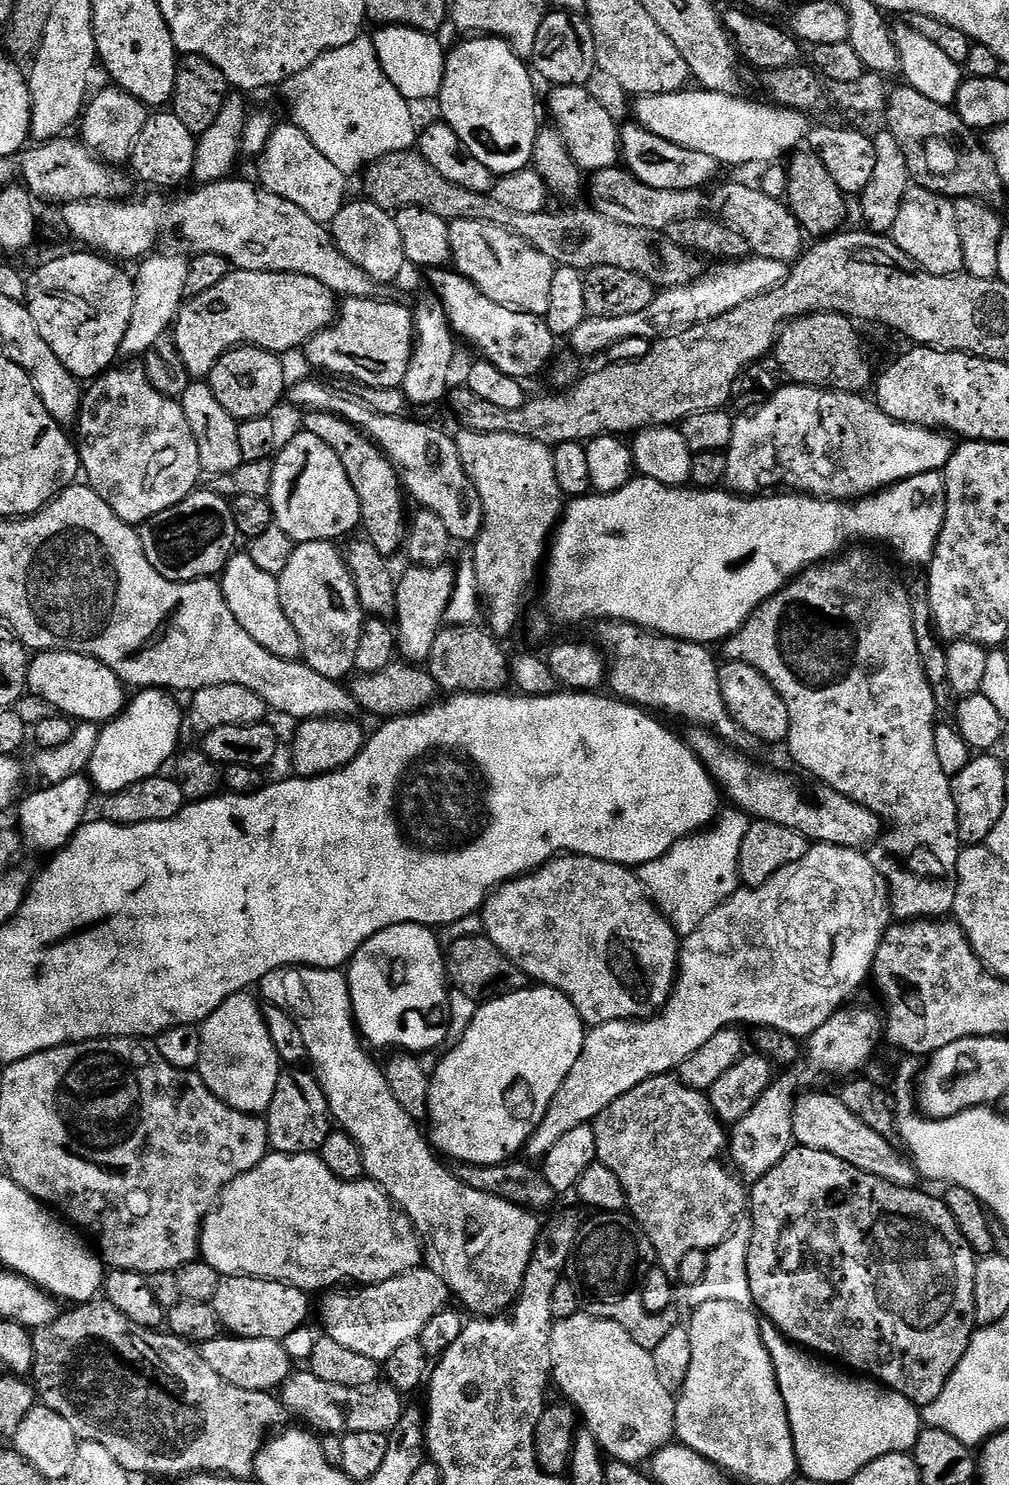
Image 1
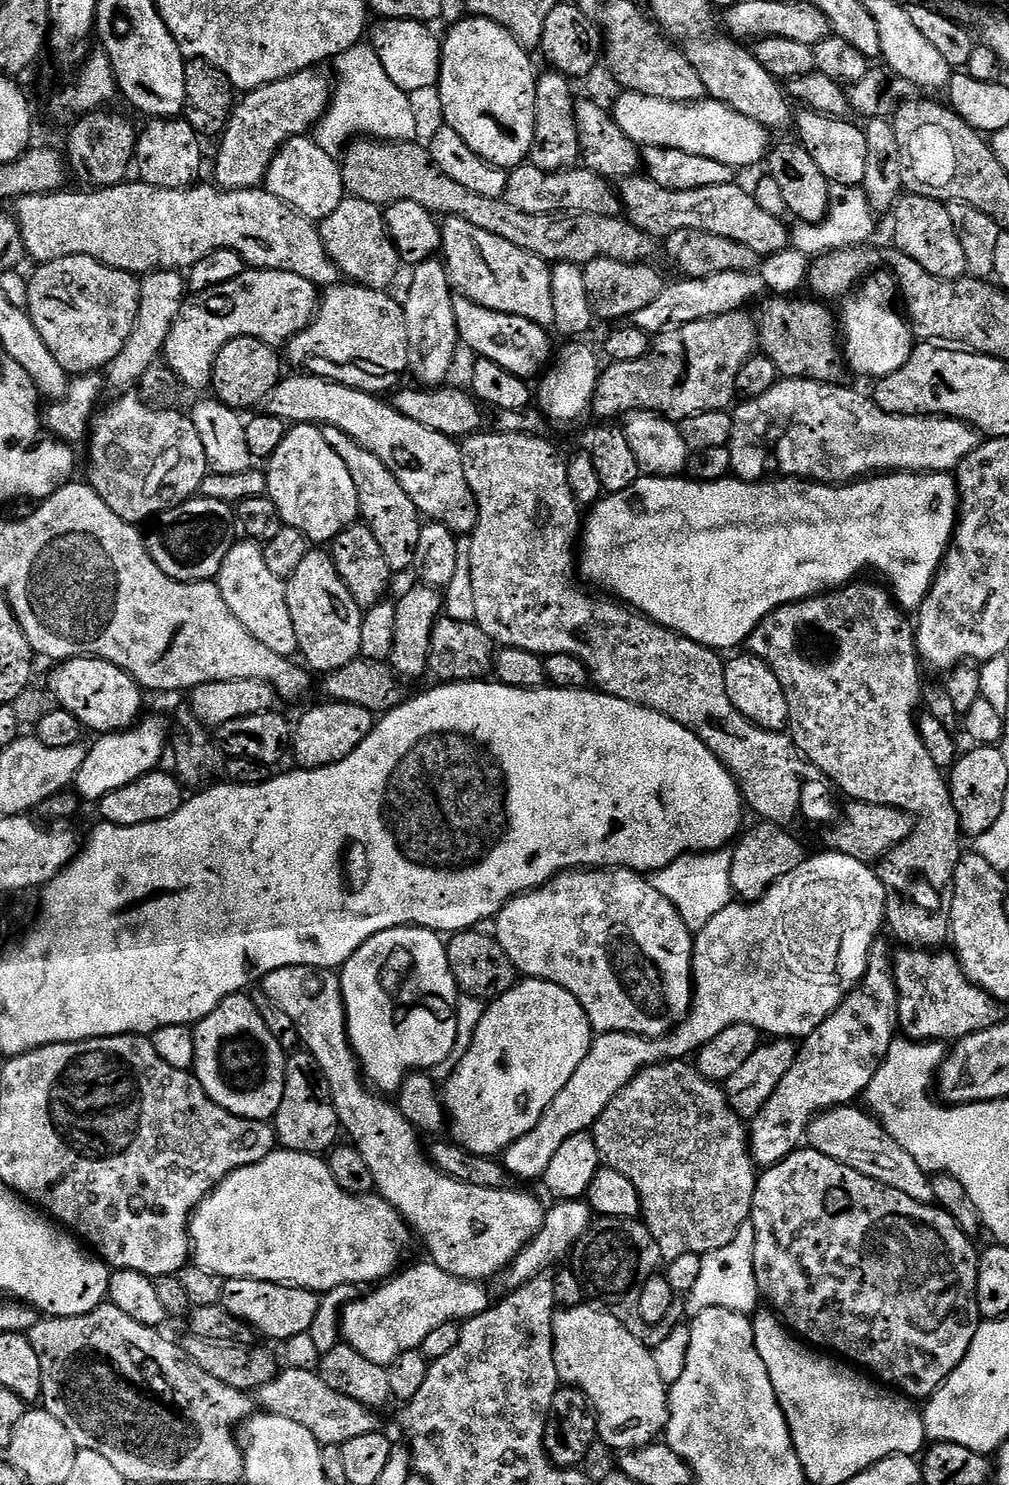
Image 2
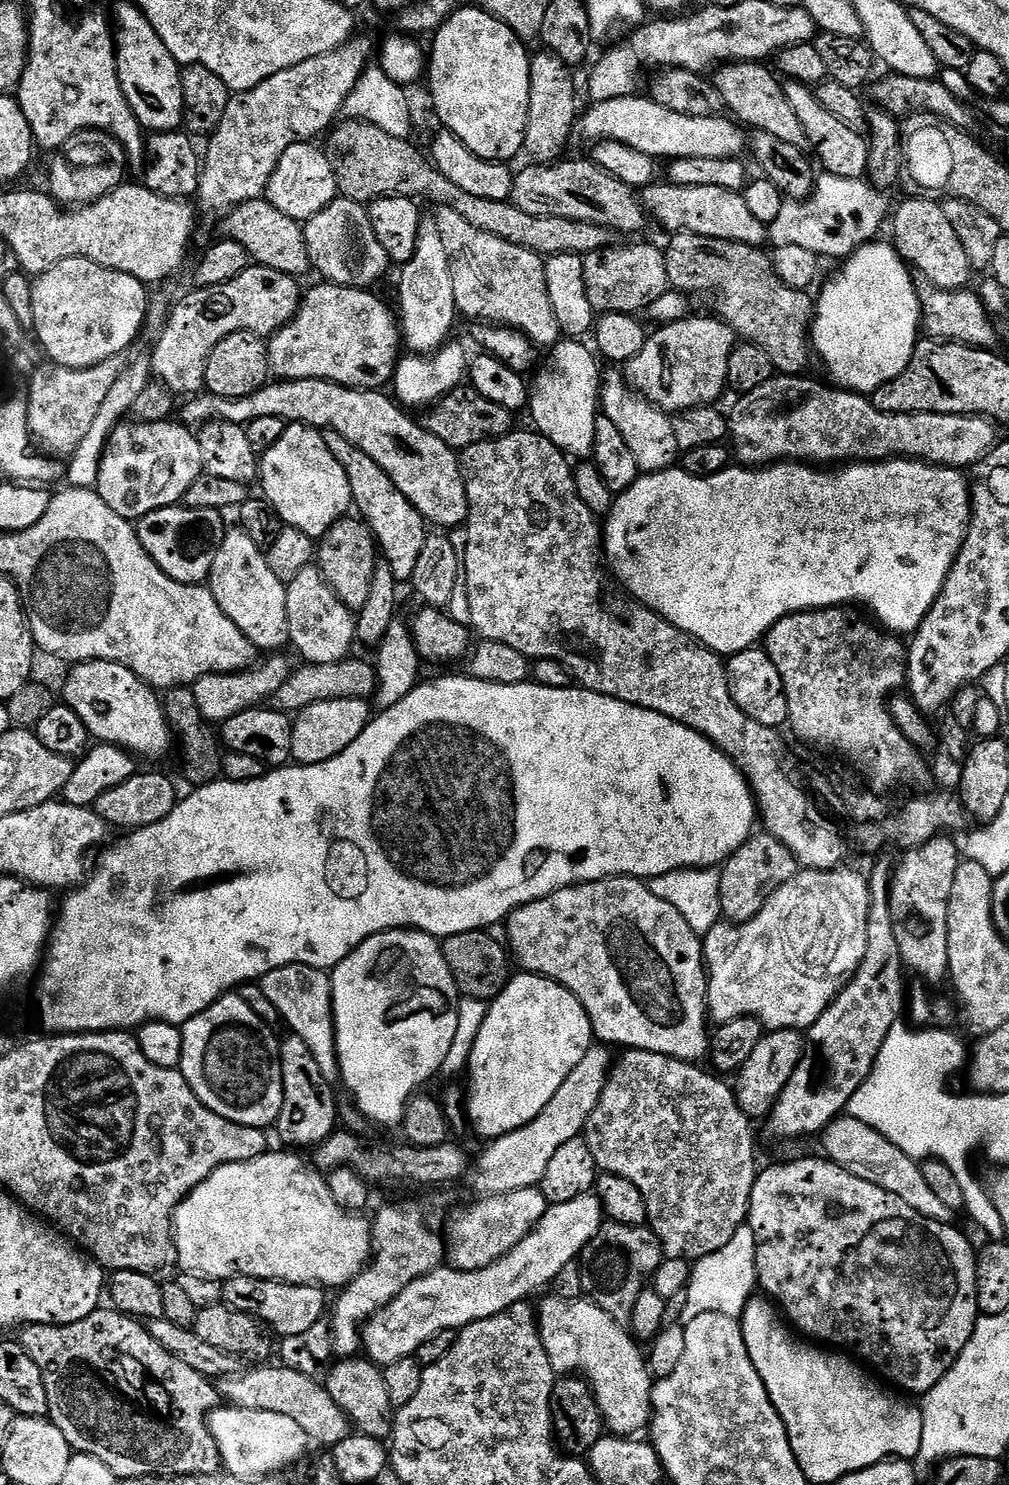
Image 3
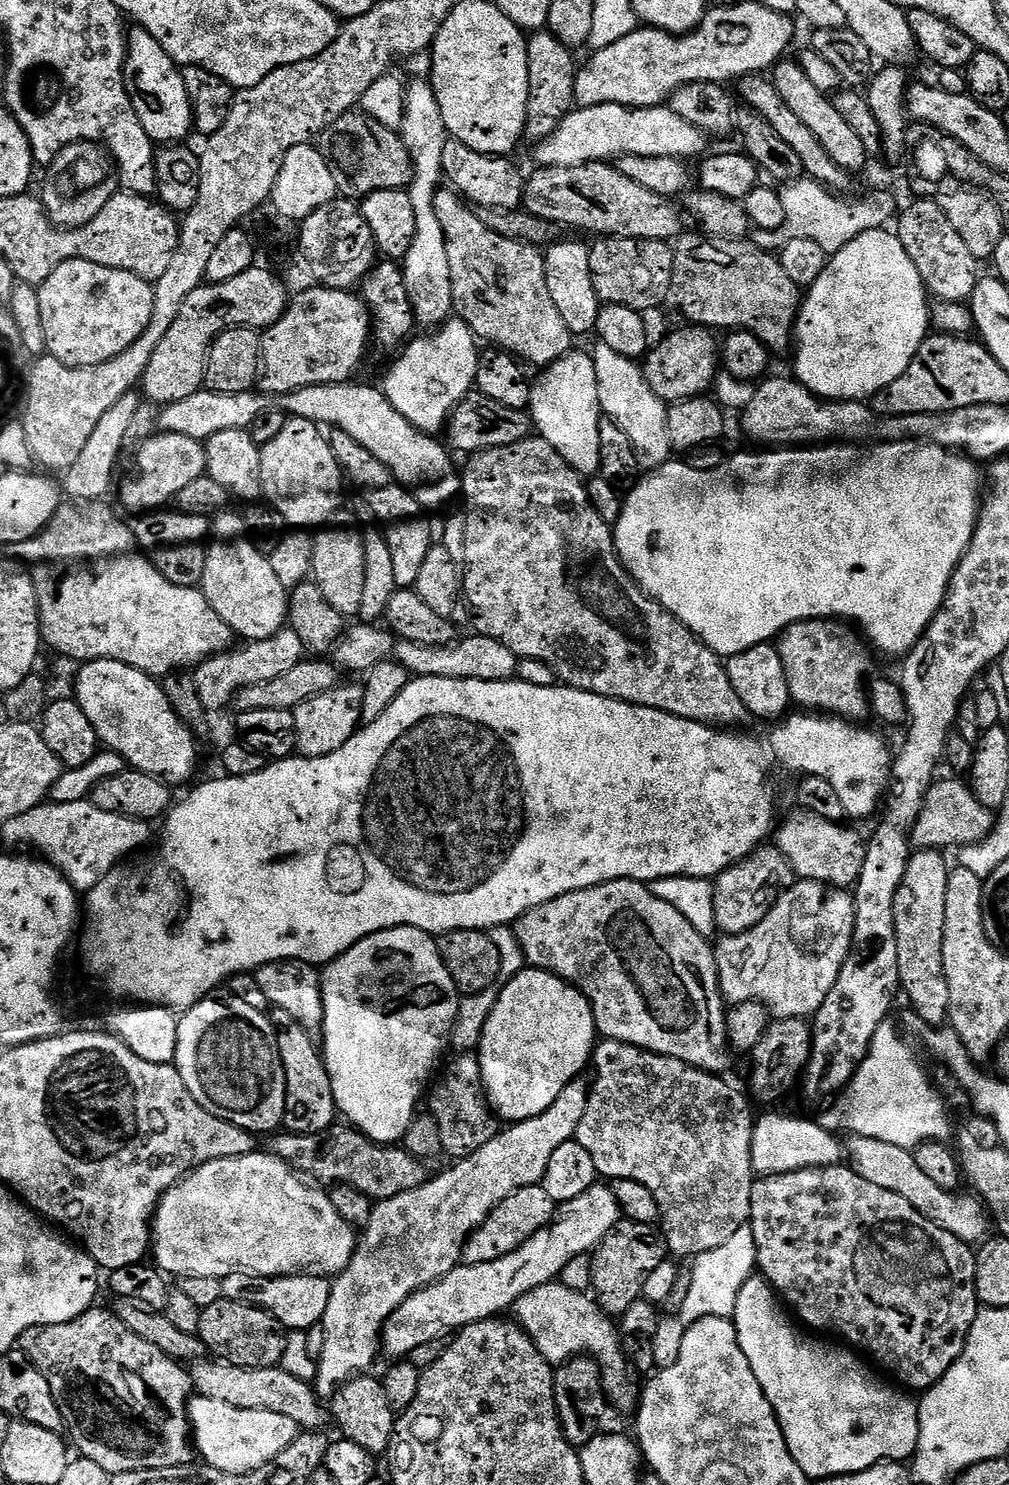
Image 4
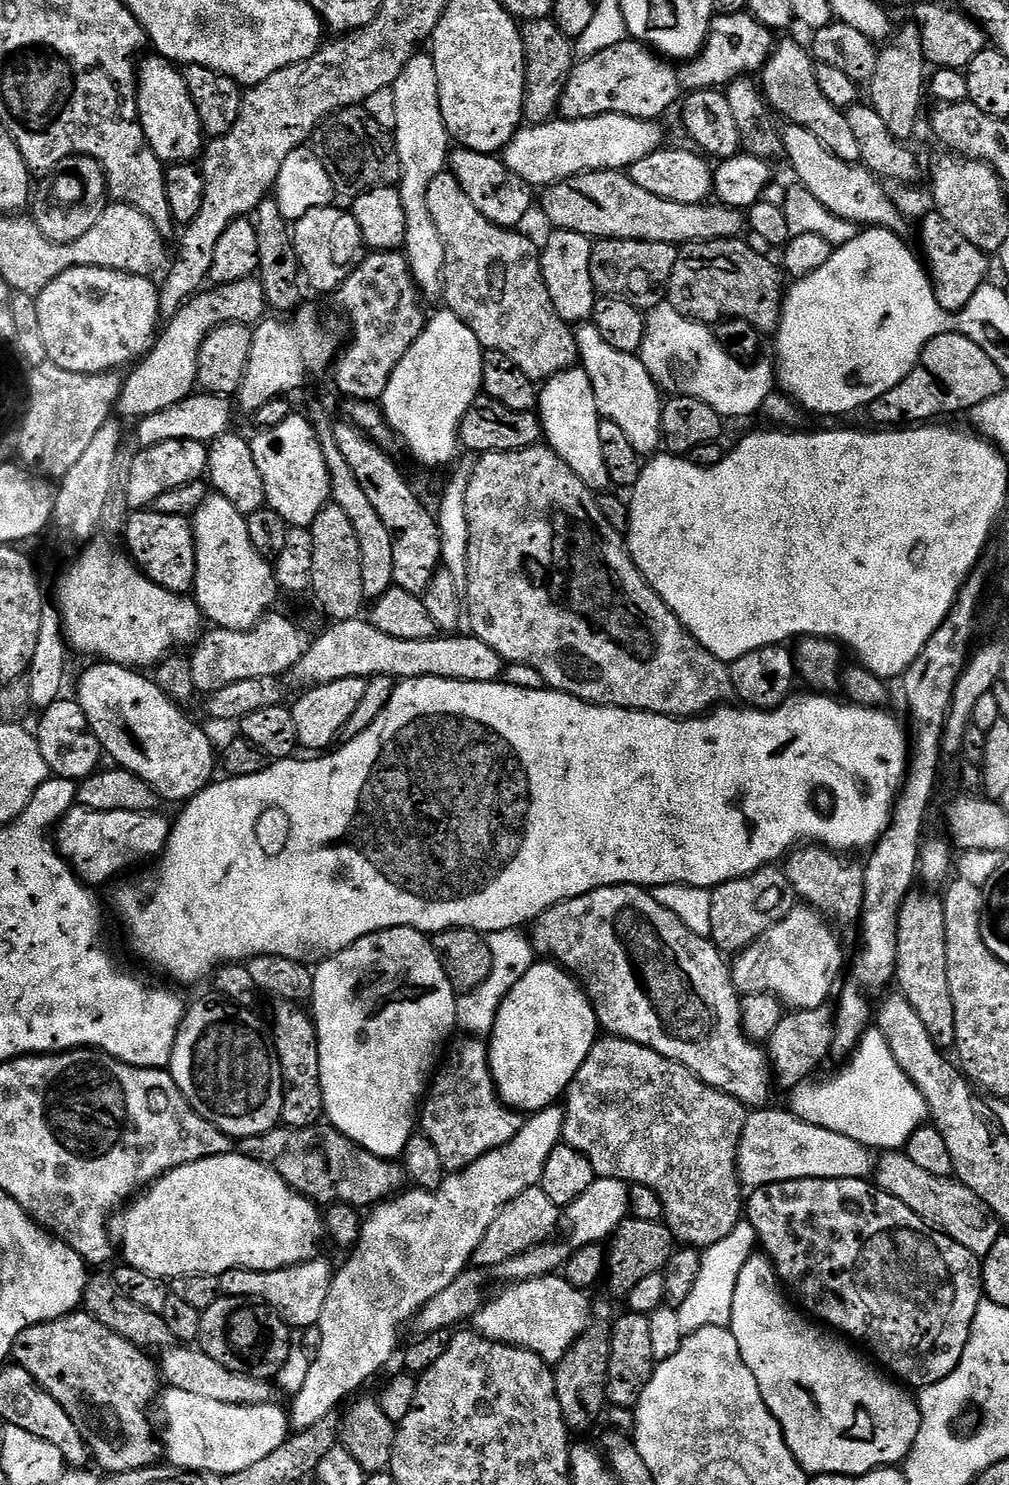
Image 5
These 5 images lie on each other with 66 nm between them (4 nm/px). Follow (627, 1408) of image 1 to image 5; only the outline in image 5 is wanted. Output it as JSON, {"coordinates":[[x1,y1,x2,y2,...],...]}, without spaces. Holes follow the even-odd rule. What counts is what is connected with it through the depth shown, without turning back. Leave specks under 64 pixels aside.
{"coordinates":[[563,1275,539,1276,523,1280,521,1284,508,1284,505,1289,497,1300,489,1299,481,1304,475,1314,475,1331,487,1340,525,1348,538,1354,549,1366,555,1366,590,1327,590,1304,588,1308,588,1300,584,1297,587,1295,581,1289,570,1286]]}

